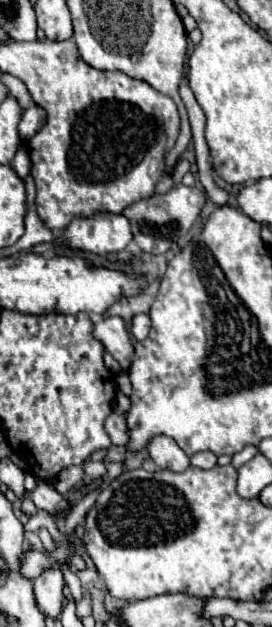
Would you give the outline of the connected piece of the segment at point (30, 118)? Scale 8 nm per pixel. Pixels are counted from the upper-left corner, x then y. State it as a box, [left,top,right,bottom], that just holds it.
[19,104,45,142]

